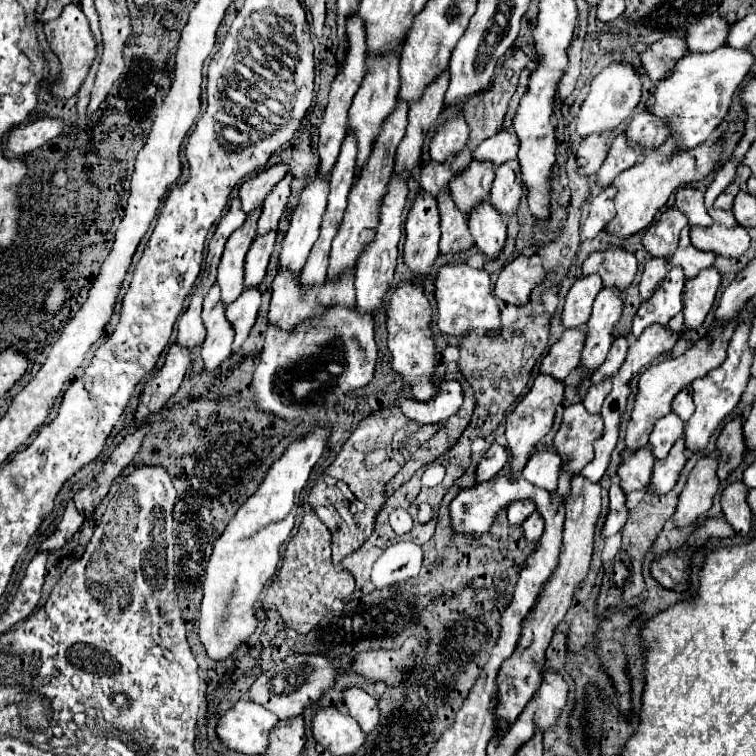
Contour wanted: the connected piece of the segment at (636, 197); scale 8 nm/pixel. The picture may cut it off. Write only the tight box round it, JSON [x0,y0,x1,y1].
[605,141,721,239]

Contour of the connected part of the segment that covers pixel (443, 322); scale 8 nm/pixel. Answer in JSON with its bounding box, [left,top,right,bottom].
[435,263,501,337]

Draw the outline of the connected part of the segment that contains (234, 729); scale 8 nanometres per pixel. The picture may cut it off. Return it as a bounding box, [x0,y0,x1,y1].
[215,697,277,755]

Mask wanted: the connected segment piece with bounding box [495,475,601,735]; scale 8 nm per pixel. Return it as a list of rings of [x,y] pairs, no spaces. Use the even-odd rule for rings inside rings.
[[[581,475],[573,477],[571,483],[571,495],[567,499],[567,519],[563,527],[563,547],[559,555],[559,563],[551,577],[545,581],[545,585],[539,591],[539,597],[529,611],[529,615],[521,623],[521,635],[517,641],[517,647],[509,659],[503,661],[499,673],[497,673],[497,707],[495,707],[495,735],[499,733],[501,721],[507,721],[509,725],[519,717],[519,713],[525,709],[525,705],[531,701],[533,693],[541,685],[541,669],[545,665],[545,649],[551,643],[551,637],[555,633],[555,627],[563,621],[573,589],[585,579],[589,571],[589,561],[593,553],[593,533],[595,523],[601,513],[601,485],[599,483],[587,483]]]

